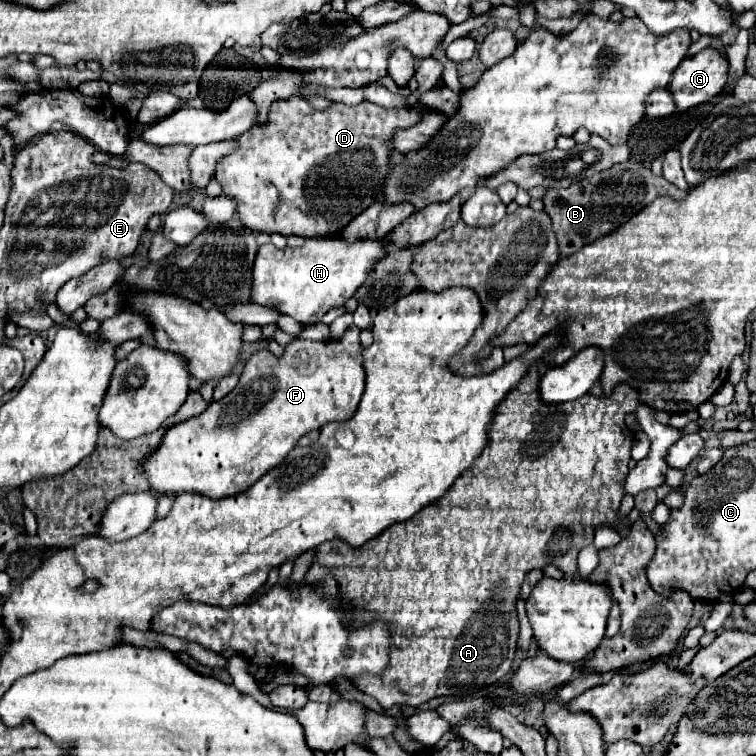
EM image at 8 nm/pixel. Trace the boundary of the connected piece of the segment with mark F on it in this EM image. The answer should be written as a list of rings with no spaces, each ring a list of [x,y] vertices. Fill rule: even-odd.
[[[350,326],[342,340],[312,342],[298,338],[284,346],[282,356],[274,356],[268,348],[262,348],[250,356],[238,386],[228,396],[212,402],[200,416],[168,428],[158,450],[154,452],[154,458],[144,462],[150,488],[158,494],[200,492],[212,500],[240,494],[258,482],[266,470],[274,470],[274,466],[278,466],[278,462],[290,454],[304,434],[314,428],[322,428],[328,422],[348,420],[356,412],[362,392],[364,366],[360,330],[356,326]]]

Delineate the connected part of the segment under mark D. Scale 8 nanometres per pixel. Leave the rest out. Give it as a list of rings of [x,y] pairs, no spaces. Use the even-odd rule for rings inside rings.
[[[290,96],[276,100],[270,106],[268,122],[254,126],[246,134],[236,138],[232,154],[222,158],[216,166],[216,178],[222,184],[224,194],[230,194],[238,202],[238,214],[248,230],[280,232],[300,236],[324,236],[336,234],[348,226],[356,214],[374,204],[376,194],[382,196],[382,186],[390,174],[392,136],[396,130],[416,126],[422,120],[422,112],[414,106],[384,108],[368,100],[358,106],[346,106],[332,102],[326,110],[314,110],[302,98]]]

